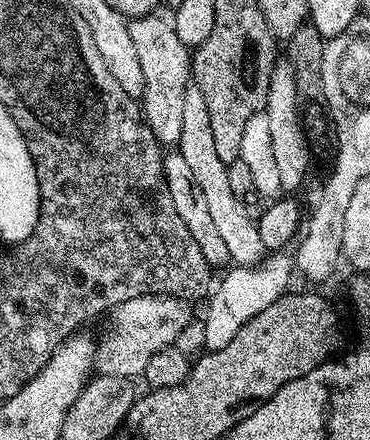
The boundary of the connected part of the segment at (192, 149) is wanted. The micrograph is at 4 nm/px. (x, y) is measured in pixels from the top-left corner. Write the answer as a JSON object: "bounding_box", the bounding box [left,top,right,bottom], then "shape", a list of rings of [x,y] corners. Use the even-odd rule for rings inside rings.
{"bounding_box":[178,83,266,266],"shape":[[[195,83],[189,84],[186,103],[182,103],[182,131],[178,151],[182,159],[186,159],[194,180],[198,182],[198,188],[206,195],[210,216],[223,241],[226,242],[229,258],[237,266],[255,265],[263,260],[266,250],[262,243],[262,235],[258,235],[253,214],[236,198],[234,191],[230,191],[228,166],[222,163],[222,159],[218,159],[218,153],[214,148],[214,135],[210,131],[210,111],[206,108],[206,99],[202,99],[202,91],[198,91]]]}

